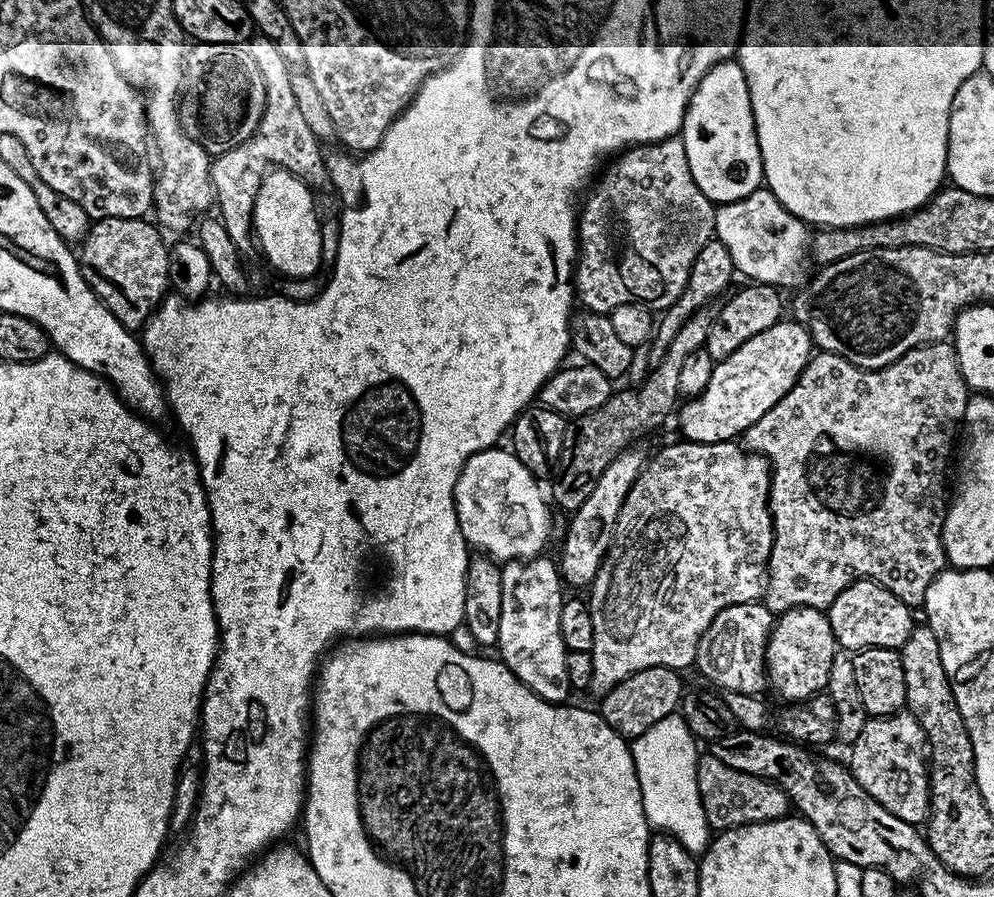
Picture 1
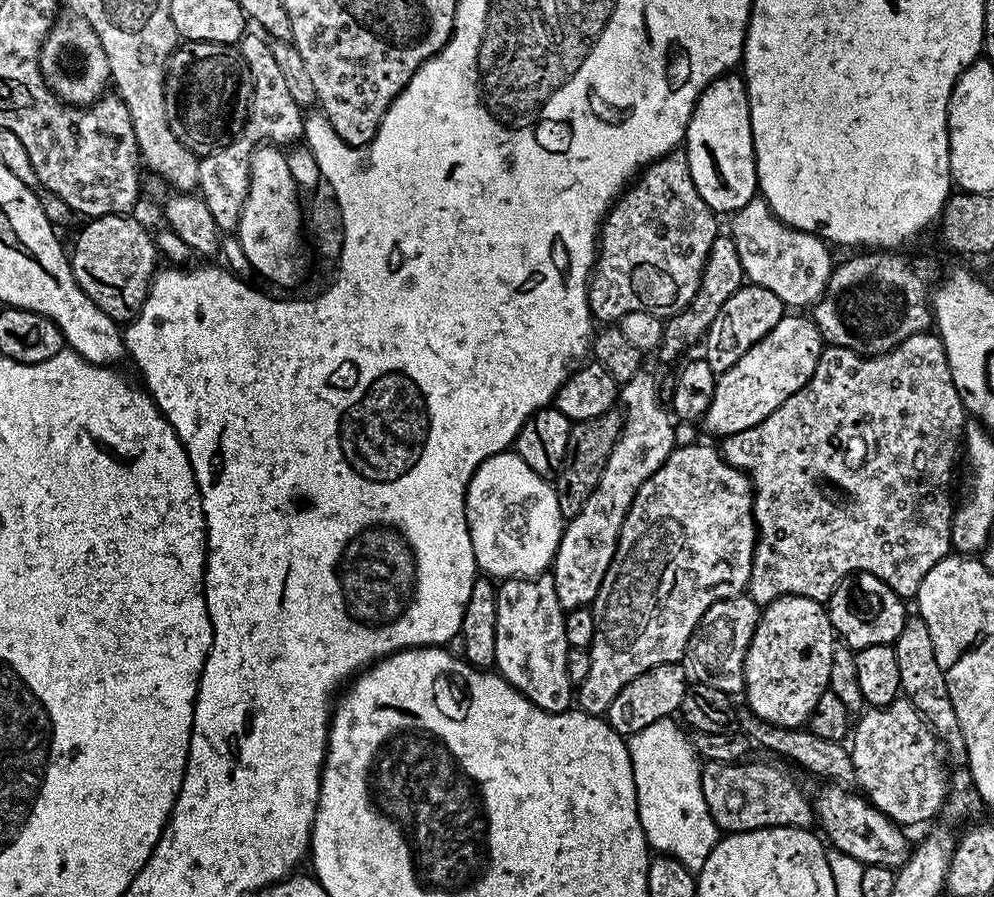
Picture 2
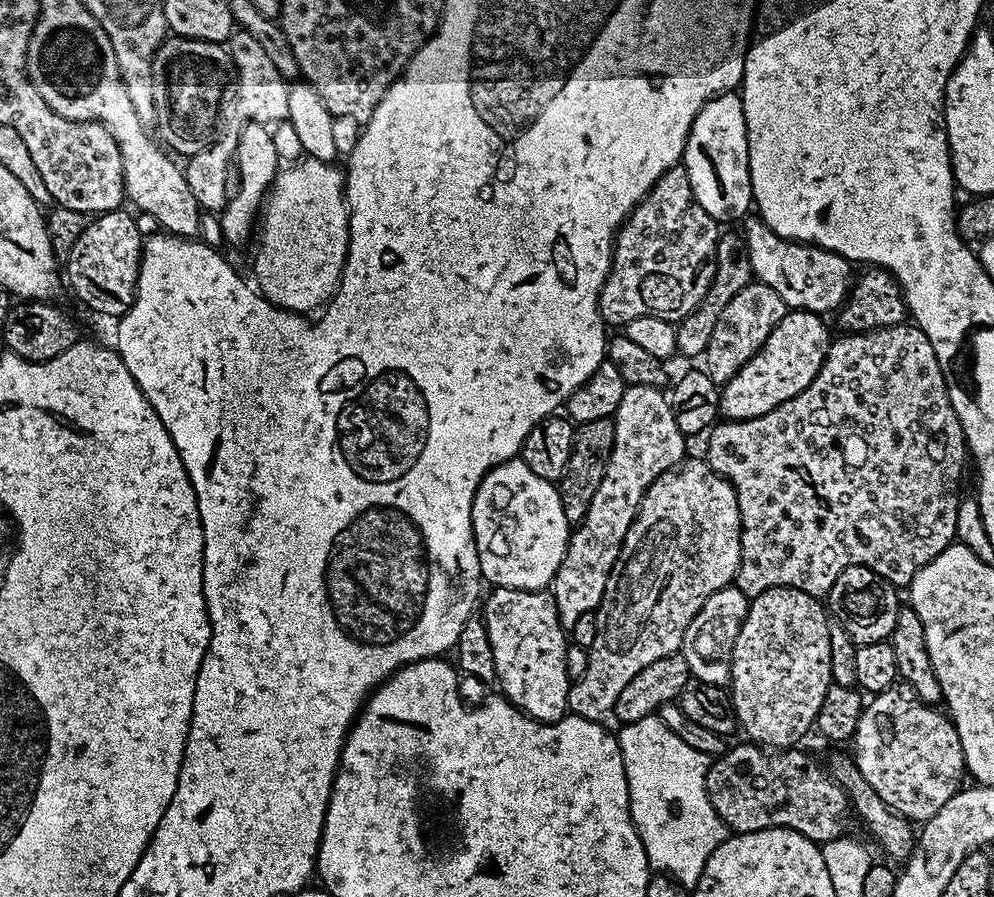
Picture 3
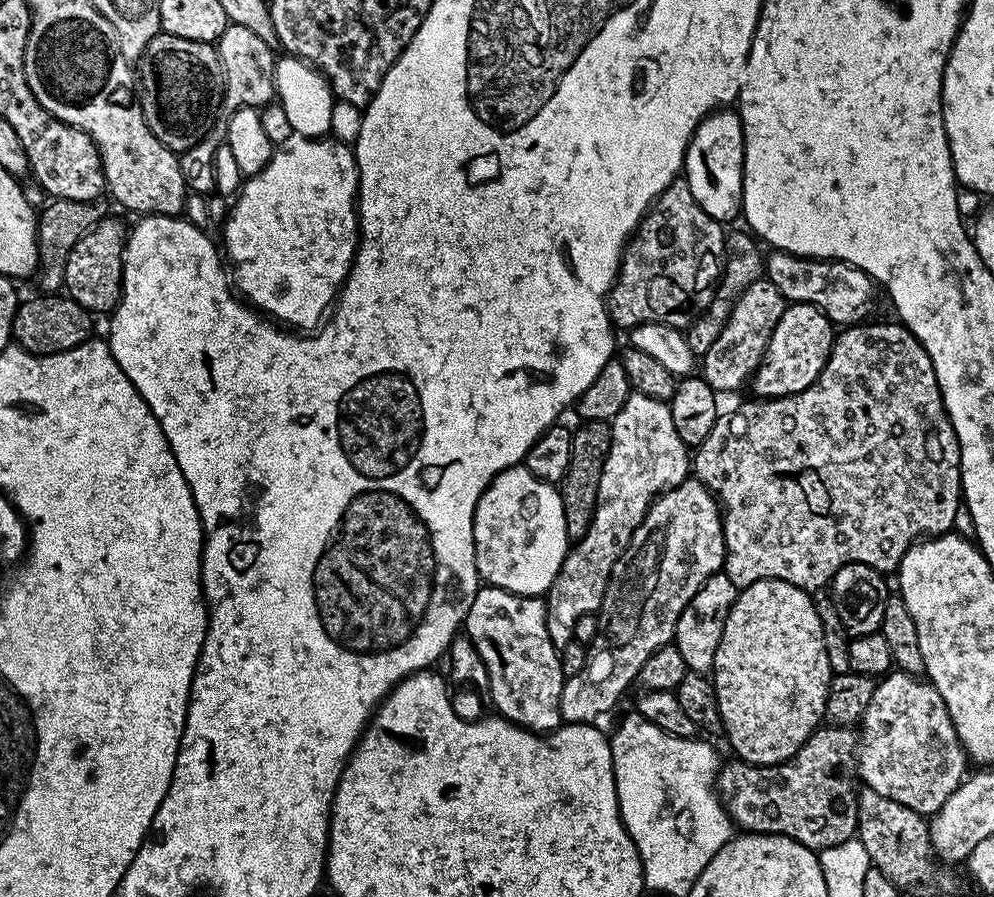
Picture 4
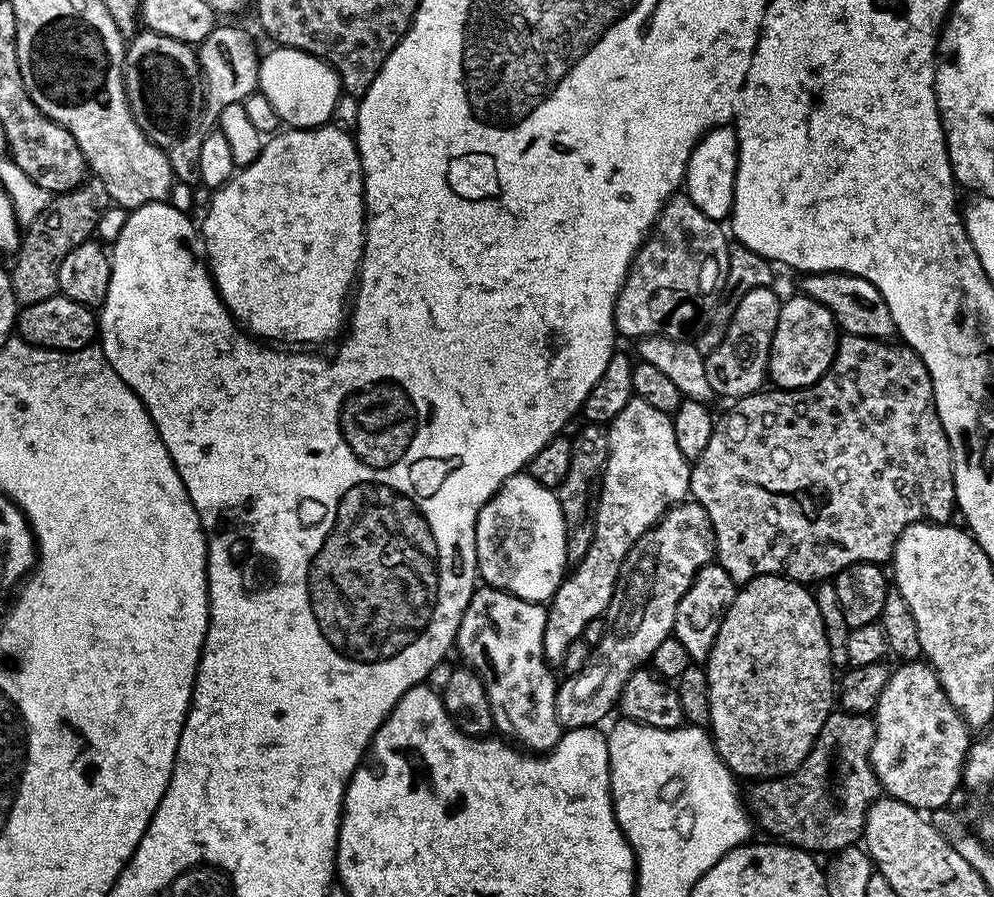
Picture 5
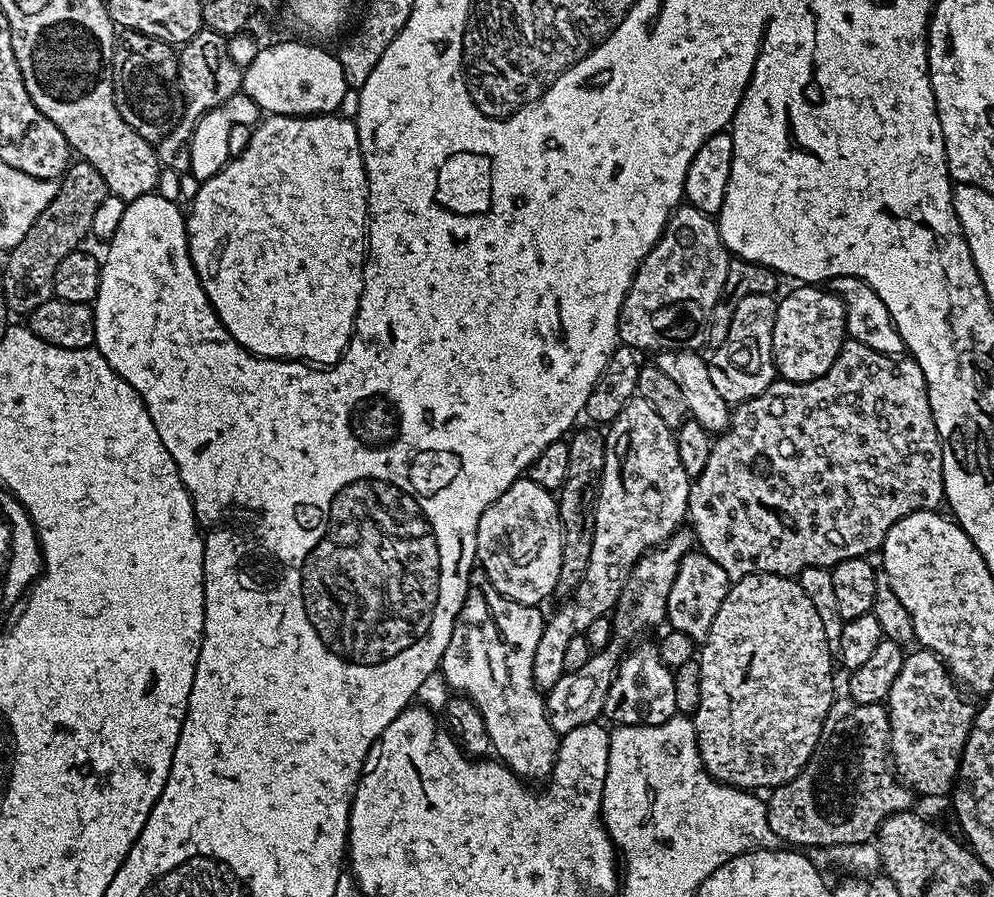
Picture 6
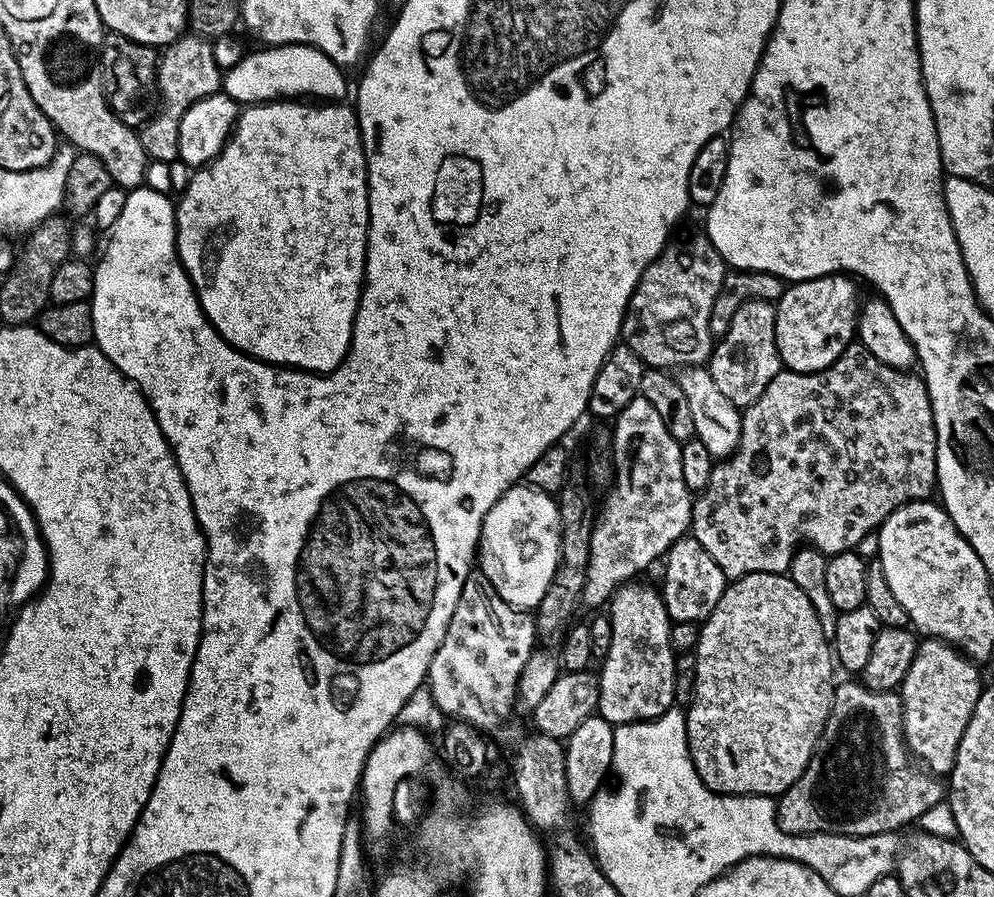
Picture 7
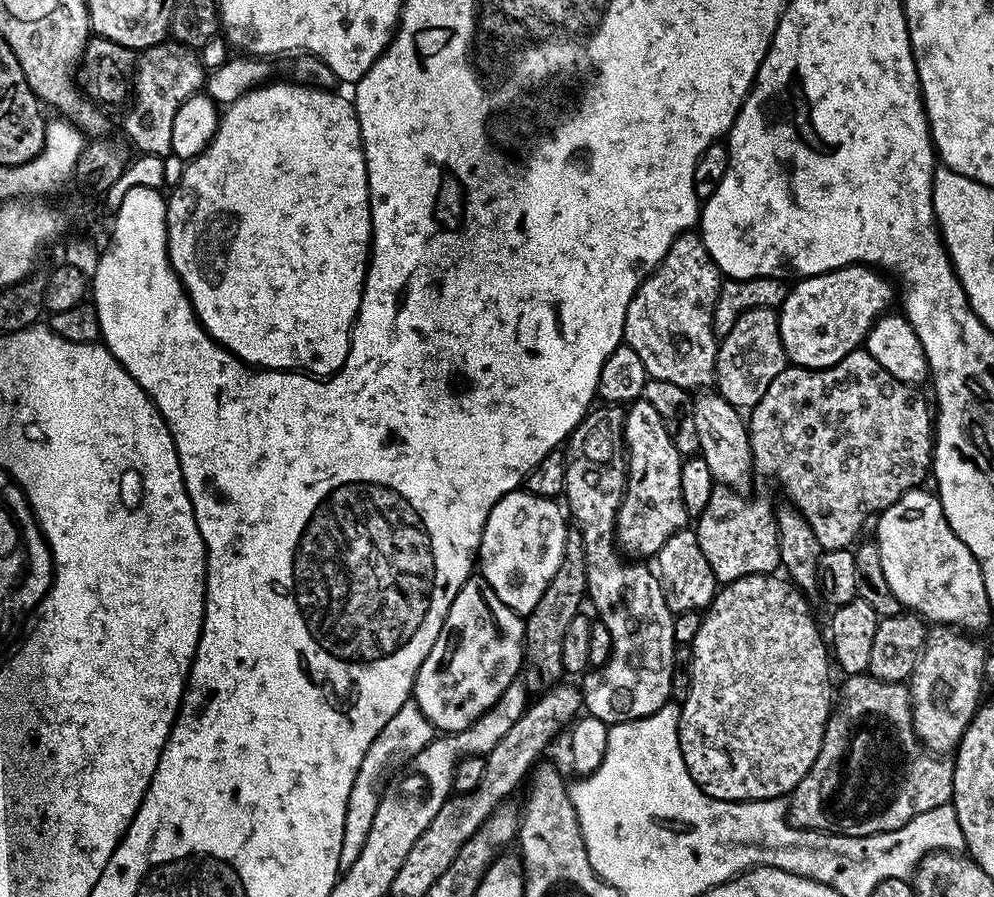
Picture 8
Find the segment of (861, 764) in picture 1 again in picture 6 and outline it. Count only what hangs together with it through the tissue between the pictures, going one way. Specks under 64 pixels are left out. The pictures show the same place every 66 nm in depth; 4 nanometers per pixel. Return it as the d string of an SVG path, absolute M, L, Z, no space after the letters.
M917 647L915 651L905 655L902 670L894 678L886 701L890 722L888 754L900 783L913 793L947 797L956 783L960 756L972 729L974 708L964 701L965 693L930 649Z

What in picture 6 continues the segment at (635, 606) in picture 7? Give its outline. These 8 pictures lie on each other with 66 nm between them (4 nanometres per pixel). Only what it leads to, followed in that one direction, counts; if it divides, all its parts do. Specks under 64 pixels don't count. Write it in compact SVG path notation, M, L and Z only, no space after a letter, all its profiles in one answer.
M655 643L639 644L635 645L637 648L633 652L631 649L621 659L620 665L616 667L616 676L610 682L610 690L606 694L603 715L605 717L609 716L613 720L611 723L616 726L621 724L626 726L638 726L639 724L658 726L659 724L665 724L671 716L677 715L676 703L674 702L673 669L666 667L662 662L659 647Z

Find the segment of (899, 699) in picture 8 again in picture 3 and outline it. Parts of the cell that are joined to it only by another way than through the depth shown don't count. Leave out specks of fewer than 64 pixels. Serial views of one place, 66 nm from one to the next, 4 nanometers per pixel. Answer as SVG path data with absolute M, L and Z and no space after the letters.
M743 742L737 748L729 747L723 754L715 757L708 765L708 773L706 774L706 794L710 798L710 806L714 806L714 810L718 814L718 818L722 818L725 829L737 832L757 832L758 830L766 830L767 828L789 828L798 834L802 834L806 838L810 838L814 843L821 845L827 840L837 840L838 837L845 835L844 823L848 820L848 812L850 816L850 801L848 795L841 790L840 787L833 782L831 776L828 775L825 765L820 764L812 756L807 756L804 752L796 752L800 750L765 750L763 747L757 746L751 742Z

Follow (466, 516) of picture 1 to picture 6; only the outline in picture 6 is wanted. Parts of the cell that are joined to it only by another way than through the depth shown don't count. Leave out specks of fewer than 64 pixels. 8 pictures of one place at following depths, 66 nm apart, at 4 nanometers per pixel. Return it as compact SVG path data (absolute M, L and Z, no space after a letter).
M527 478L515 480L504 493L482 514L476 531L476 559L487 583L514 602L543 605L543 600L556 591L558 566L562 566L562 532L560 511L556 509L557 497L534 486Z

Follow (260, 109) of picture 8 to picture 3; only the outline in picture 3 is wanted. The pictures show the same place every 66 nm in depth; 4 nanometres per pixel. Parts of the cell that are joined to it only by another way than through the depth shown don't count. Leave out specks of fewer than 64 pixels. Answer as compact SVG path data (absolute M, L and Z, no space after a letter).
M301 158L289 163L279 169L263 200L264 221L261 219L258 224L260 245L252 260L252 272L256 275L254 284L260 295L277 308L312 314L308 312L315 313L321 306L327 305L340 287L340 276L344 273L344 263L348 257L348 202L344 199L345 169L336 166L335 163L315 158Z

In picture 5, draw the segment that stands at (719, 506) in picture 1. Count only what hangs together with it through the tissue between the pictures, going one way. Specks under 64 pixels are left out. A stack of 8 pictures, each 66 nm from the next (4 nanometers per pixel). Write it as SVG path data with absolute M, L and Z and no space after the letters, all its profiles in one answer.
M681 502L668 509L660 521L656 523L656 527L646 530L646 534L642 534L642 538L638 538L638 542L634 542L634 546L630 550L630 554L626 554L626 558L620 567L618 574L618 582L614 586L614 594L610 598L610 606L604 611L604 633L602 634L602 642L598 642L590 652L586 666L581 672L569 675L568 680L561 679L556 689L556 717L560 720L561 729L570 728L591 728L599 725L599 720L604 720L608 716L608 711L617 707L620 692L624 689L624 683L630 678L630 674L634 674L636 669L645 667L646 662L651 661L654 650L658 650L658 646L662 646L662 642L666 642L666 638L673 635L676 626L676 607L678 602L682 602L682 598L686 594L686 590L690 590L692 579L700 573L708 564L713 563L714 553L716 550L716 536L712 533L712 523L706 514L706 510L695 502Z

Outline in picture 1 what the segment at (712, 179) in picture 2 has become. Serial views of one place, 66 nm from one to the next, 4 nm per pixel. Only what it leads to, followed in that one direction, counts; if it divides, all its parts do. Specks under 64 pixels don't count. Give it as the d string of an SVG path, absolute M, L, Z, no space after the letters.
M739 59L723 60L713 66L711 70L698 82L694 94L684 112L684 124L680 127L679 135L686 146L686 158L690 162L690 174L706 194L706 198L713 205L733 204L750 194L764 184L764 167L762 154L756 137L756 123L754 110L750 102L750 86L746 82L746 74L742 70Z

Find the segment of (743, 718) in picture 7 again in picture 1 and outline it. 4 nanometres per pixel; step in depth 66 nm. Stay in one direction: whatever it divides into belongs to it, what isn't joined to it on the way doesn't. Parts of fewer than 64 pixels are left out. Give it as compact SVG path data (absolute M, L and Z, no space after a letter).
M792 608L789 612L779 613L768 636L767 683L784 699L784 702L811 701L813 697L827 689L830 662L834 662L837 650L834 630L821 609Z

